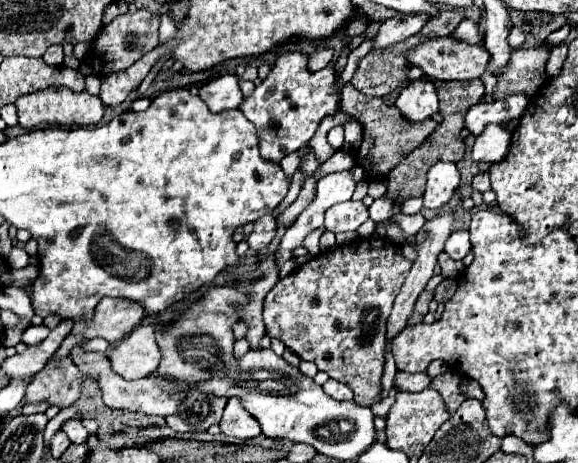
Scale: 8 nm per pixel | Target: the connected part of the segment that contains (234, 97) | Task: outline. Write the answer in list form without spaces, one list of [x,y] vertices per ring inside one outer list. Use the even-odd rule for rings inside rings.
[[[225,74],[225,76],[215,78],[213,82],[201,86],[199,96],[201,96],[201,100],[207,104],[207,108],[211,112],[233,110],[243,102],[239,82],[237,82],[237,78],[233,74]]]

